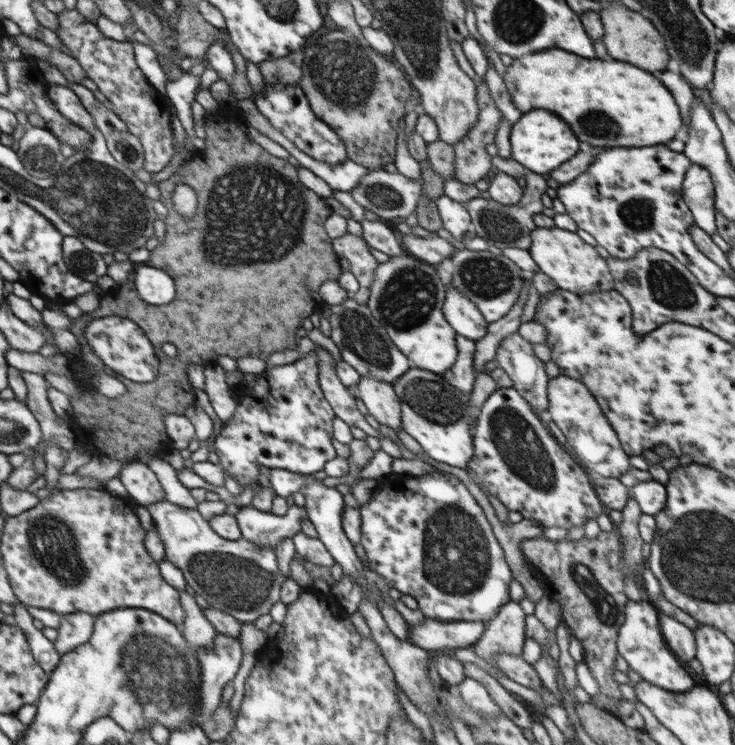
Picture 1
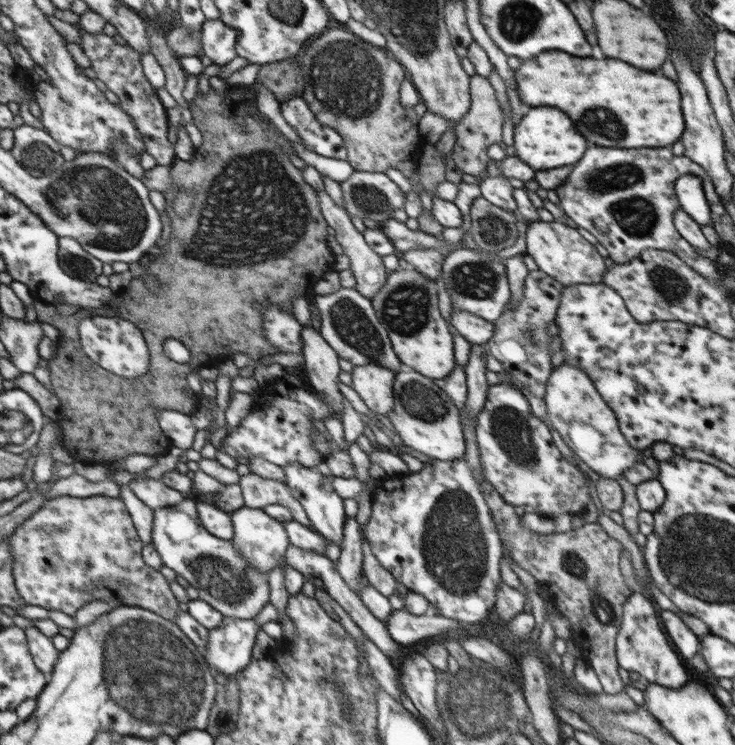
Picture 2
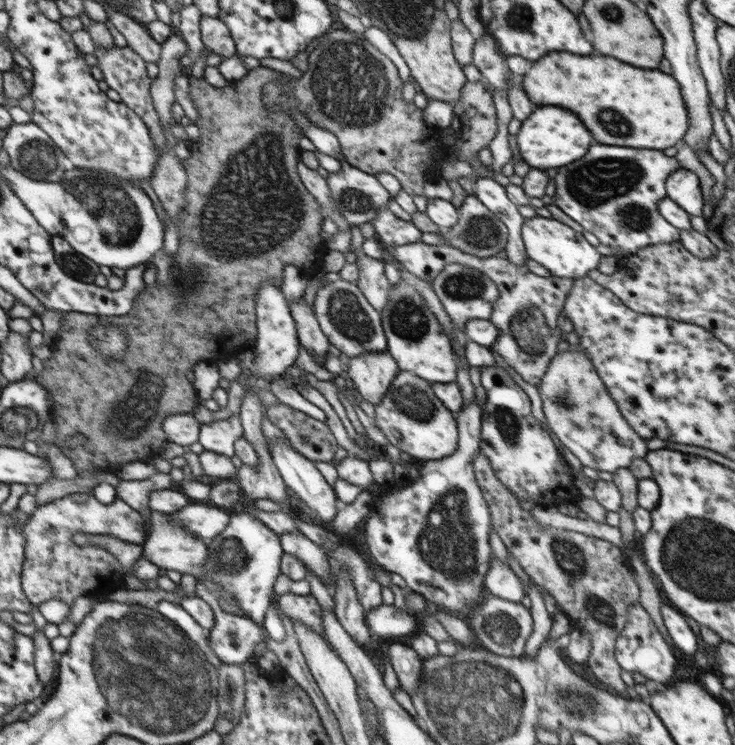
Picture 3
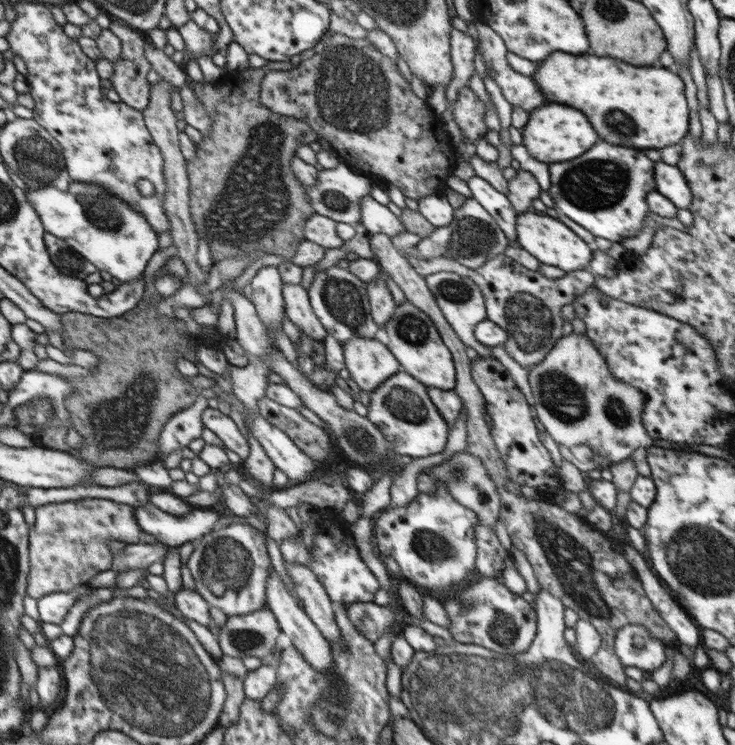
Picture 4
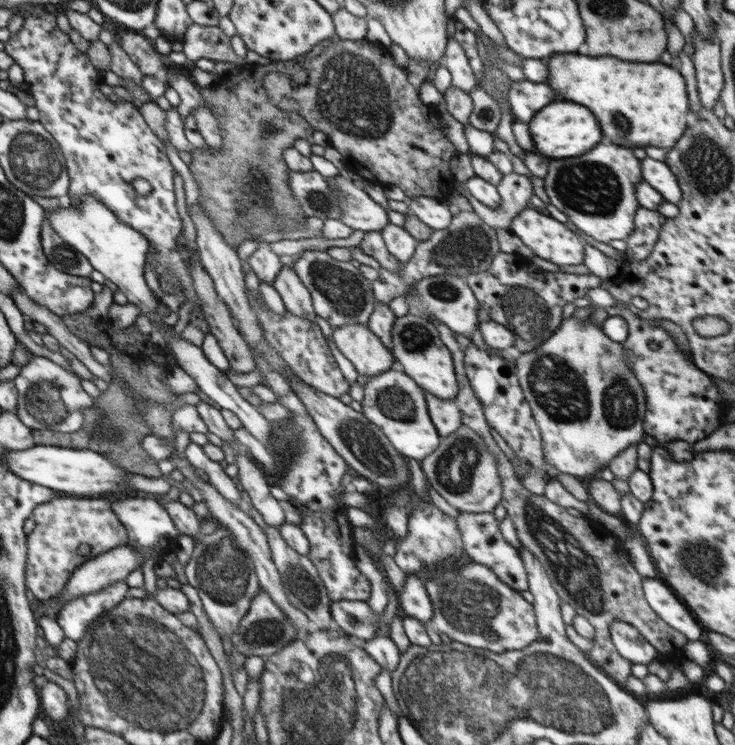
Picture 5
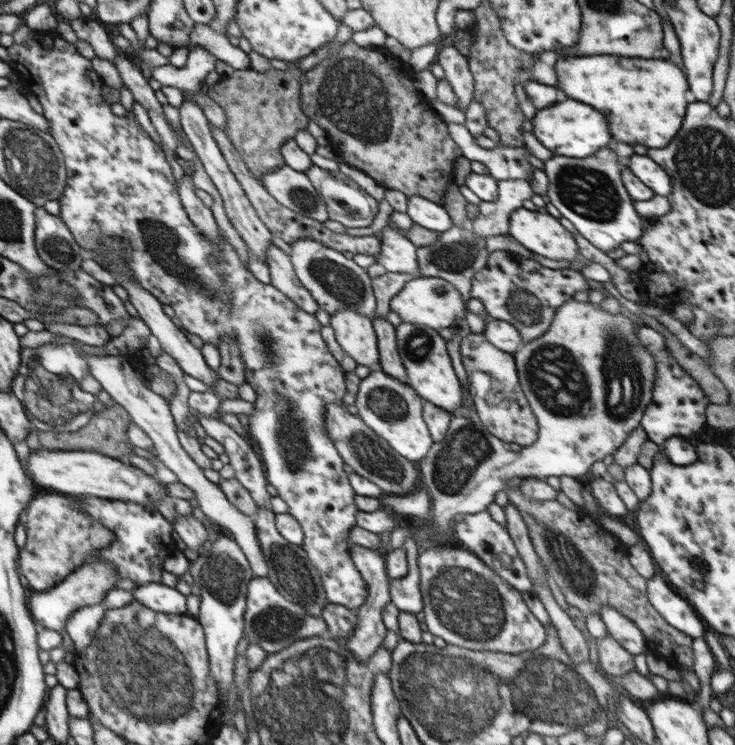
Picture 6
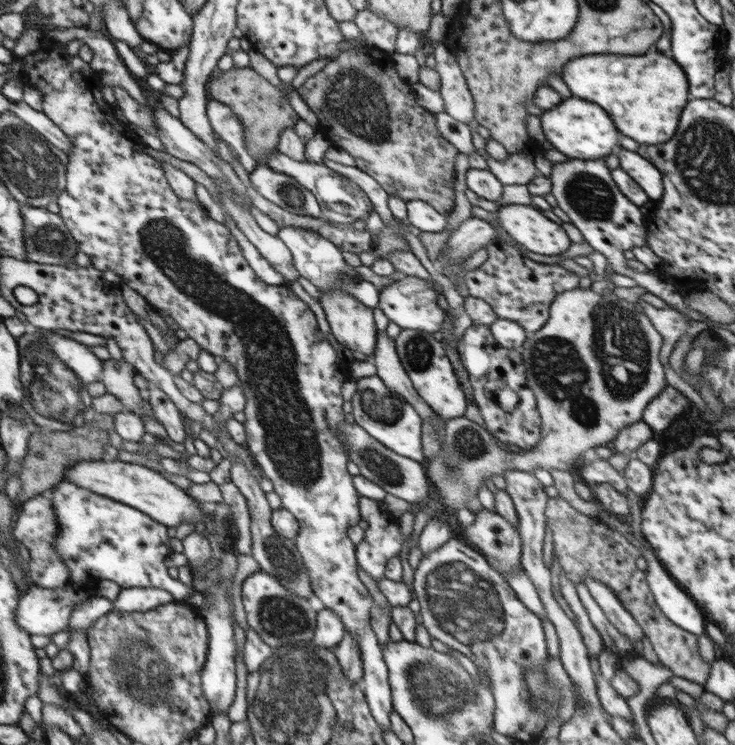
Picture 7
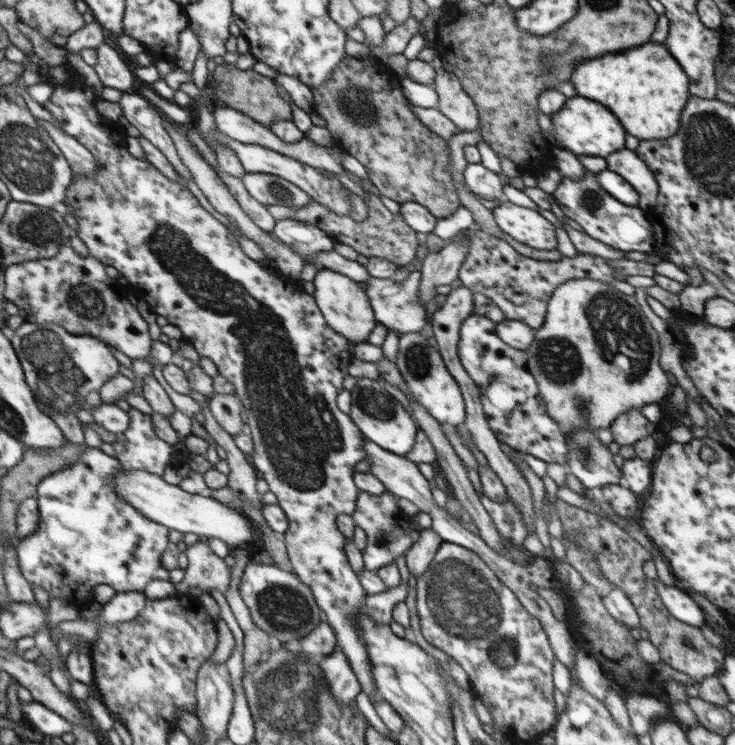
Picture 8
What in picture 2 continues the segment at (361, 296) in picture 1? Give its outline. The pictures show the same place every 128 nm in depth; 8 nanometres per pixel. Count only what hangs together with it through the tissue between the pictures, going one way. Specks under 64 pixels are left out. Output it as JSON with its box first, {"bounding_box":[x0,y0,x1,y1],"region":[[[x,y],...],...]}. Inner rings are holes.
{"bounding_box":[316,191,388,298],"region":[[[316,191],[319,200],[319,208],[322,217],[327,221],[328,226],[333,228],[336,232],[335,238],[342,247],[343,254],[346,254],[350,259],[350,270],[354,273],[356,279],[355,289],[363,294],[366,298],[372,298],[374,294],[378,294],[378,290],[386,284],[386,278],[388,278],[388,270],[384,266],[382,257],[376,254],[363,237],[363,233],[359,233],[358,230],[353,226],[347,211],[341,208],[332,200],[330,195],[326,191]]]}

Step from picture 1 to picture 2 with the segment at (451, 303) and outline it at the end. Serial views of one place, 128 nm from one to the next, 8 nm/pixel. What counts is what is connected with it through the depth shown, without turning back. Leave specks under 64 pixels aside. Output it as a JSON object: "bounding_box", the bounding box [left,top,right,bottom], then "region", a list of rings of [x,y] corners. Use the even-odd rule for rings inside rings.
{"bounding_box":[450,310,495,346],"region":[[[452,310],[450,323],[458,329],[458,332],[473,345],[484,346],[494,336],[495,324],[484,318],[464,312],[464,310]]]}

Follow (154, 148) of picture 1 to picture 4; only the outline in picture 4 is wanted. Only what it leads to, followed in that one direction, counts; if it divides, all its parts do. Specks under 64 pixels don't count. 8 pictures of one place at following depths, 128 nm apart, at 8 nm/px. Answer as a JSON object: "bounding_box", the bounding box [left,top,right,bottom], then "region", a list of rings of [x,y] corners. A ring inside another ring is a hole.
{"bounding_box":[109,26,153,112],"region":[[[113,26],[113,29],[121,36],[121,52],[120,60],[114,62],[114,74],[112,74],[109,80],[112,82],[113,88],[120,95],[121,102],[142,112],[148,107],[149,95],[152,88],[147,82],[146,77],[153,68],[144,54],[146,44],[149,42],[148,38],[146,34],[133,30],[130,26],[124,26],[121,29]]]}

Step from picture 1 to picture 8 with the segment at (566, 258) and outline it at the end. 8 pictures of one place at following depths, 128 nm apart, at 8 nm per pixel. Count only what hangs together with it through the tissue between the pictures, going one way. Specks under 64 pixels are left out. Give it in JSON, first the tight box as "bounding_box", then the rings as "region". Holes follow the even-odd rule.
{"bounding_box":[491,198,558,250],"region":[[[502,198],[500,206],[491,212],[497,226],[514,240],[538,250],[558,248],[555,226],[538,211],[516,206]]]}

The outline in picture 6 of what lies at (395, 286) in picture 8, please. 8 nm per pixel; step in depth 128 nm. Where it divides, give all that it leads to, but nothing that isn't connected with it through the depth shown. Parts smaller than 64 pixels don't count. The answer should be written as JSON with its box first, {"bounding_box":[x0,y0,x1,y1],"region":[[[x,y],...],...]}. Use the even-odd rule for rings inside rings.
{"bounding_box":[390,277,467,330],"region":[[[414,277],[406,282],[406,286],[390,301],[390,311],[402,318],[402,322],[424,325],[434,330],[448,328],[456,323],[456,319],[466,318],[467,303],[454,284],[438,277]]]}

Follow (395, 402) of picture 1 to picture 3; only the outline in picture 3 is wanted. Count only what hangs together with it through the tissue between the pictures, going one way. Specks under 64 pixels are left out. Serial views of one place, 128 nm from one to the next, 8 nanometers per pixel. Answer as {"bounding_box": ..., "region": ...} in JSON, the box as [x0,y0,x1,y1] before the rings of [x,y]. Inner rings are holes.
{"bounding_box":[348,352,400,406],"region":[[[364,352],[357,358],[350,358],[348,366],[349,383],[359,398],[376,406],[386,395],[400,368],[394,358],[383,352]]]}

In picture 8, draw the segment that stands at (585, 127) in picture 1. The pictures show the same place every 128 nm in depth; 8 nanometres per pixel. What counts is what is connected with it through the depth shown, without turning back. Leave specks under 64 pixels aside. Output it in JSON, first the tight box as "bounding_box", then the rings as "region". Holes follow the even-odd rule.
{"bounding_box":[572,43,690,140],"region":[[[664,43],[642,44],[622,54],[606,54],[580,64],[572,74],[576,92],[608,106],[624,124],[628,134],[642,140],[670,138],[680,128],[680,114],[690,98],[688,76],[670,56]]]}

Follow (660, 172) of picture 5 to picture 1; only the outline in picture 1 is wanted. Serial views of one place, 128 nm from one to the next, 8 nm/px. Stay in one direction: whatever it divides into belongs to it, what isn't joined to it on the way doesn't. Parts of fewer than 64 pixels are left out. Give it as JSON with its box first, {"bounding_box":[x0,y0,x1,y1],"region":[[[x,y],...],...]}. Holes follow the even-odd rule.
{"bounding_box":[681,163,718,236],"region":[[[691,163],[682,181],[681,190],[684,202],[694,218],[694,223],[710,236],[718,233],[710,172],[704,166]]]}

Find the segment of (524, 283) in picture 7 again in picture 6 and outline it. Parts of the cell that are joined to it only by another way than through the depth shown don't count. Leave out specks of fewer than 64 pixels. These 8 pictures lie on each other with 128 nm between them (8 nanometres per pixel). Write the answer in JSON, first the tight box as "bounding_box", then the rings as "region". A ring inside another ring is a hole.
{"bounding_box":[470,250,590,343],"region":[[[497,250],[472,277],[470,296],[480,300],[490,318],[513,324],[527,343],[541,337],[550,328],[556,309],[573,298],[578,290],[590,290],[585,276],[573,269],[552,269],[535,259],[526,259],[508,250]]]}

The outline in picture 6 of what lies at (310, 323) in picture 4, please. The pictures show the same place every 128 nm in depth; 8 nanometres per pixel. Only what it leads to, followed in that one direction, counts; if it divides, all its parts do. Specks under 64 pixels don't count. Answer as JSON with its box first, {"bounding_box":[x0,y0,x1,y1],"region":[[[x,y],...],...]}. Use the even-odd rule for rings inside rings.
{"bounding_box":[266,245,319,313],"region":[[[268,245],[266,249],[268,256],[268,266],[271,276],[270,284],[274,288],[284,293],[286,297],[292,299],[298,307],[309,313],[315,313],[319,306],[316,300],[300,282],[296,276],[291,263],[291,255],[286,254],[286,251],[272,245]]]}

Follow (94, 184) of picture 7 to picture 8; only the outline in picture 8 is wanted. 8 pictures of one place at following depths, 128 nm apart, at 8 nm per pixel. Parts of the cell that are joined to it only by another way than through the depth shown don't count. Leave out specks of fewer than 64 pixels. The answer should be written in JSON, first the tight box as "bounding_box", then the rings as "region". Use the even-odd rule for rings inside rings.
{"bounding_box":[44,70,377,702],"region":[[[75,70],[69,82],[54,86],[54,93],[50,100],[44,106],[58,121],[58,127],[62,128],[69,136],[72,136],[77,142],[80,142],[96,159],[99,163],[98,172],[90,178],[76,178],[73,180],[66,191],[66,196],[62,206],[70,204],[73,208],[73,216],[78,220],[78,231],[76,234],[80,240],[86,244],[89,254],[98,258],[98,261],[108,266],[114,266],[119,274],[122,274],[131,284],[137,285],[140,291],[144,294],[144,298],[150,308],[154,310],[155,314],[167,318],[170,324],[174,324],[180,328],[183,338],[187,340],[198,351],[198,354],[204,361],[209,361],[217,370],[222,374],[226,380],[230,380],[234,384],[235,394],[239,397],[243,404],[243,409],[246,410],[246,418],[248,418],[247,432],[252,435],[253,452],[248,456],[251,464],[258,472],[261,478],[264,478],[268,483],[270,492],[273,492],[278,499],[277,505],[282,508],[286,518],[288,518],[288,529],[285,532],[286,551],[289,562],[294,568],[294,573],[297,574],[299,580],[306,584],[318,607],[321,610],[324,622],[326,622],[335,633],[335,638],[338,646],[348,658],[350,668],[354,670],[361,685],[361,691],[369,696],[371,702],[377,700],[377,689],[372,680],[372,668],[370,668],[370,660],[366,654],[366,644],[361,642],[361,634],[363,628],[360,624],[360,617],[363,616],[360,612],[366,597],[364,588],[359,582],[359,577],[354,570],[350,567],[349,561],[345,554],[346,537],[340,532],[336,524],[338,514],[346,513],[352,514],[356,509],[356,497],[358,496],[359,489],[353,481],[353,474],[355,473],[354,466],[358,462],[362,462],[366,458],[366,451],[364,450],[364,438],[362,431],[354,424],[349,414],[340,410],[336,405],[336,396],[343,390],[342,380],[348,374],[348,369],[345,365],[349,362],[349,340],[344,335],[334,331],[326,319],[323,317],[321,310],[316,304],[315,298],[311,292],[305,292],[297,287],[290,280],[284,277],[275,276],[271,274],[268,269],[264,269],[260,262],[250,259],[242,248],[240,243],[232,233],[228,231],[227,226],[221,224],[216,218],[213,218],[202,206],[196,196],[188,189],[185,182],[174,181],[163,172],[160,172],[154,165],[147,159],[145,161],[133,158],[127,150],[126,132],[120,123],[110,121],[106,117],[100,115],[96,109],[97,102],[103,100],[98,95],[94,94],[90,87],[88,87],[82,76]]]}

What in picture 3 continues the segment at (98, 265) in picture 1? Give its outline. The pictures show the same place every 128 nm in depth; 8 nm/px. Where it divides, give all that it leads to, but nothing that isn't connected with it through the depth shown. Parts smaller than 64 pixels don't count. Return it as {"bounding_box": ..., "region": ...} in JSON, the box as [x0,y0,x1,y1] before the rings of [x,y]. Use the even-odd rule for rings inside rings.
{"bounding_box":[52,235,100,283],"region":[[[52,235],[52,250],[60,268],[74,280],[92,283],[96,274],[100,273],[100,266],[96,262],[78,253],[62,237]]]}

